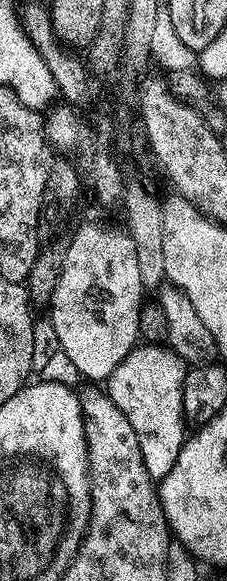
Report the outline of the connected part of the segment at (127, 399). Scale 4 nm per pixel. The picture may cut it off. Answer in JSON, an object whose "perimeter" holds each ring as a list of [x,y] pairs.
{"perimeter":[[[142,343],[134,346],[115,366],[107,381],[107,391],[111,402],[123,410],[135,438],[139,438],[139,450],[143,454],[143,466],[155,482],[171,474],[175,458],[187,439],[187,425],[183,414],[183,382],[187,365],[173,349],[159,344]]]}

